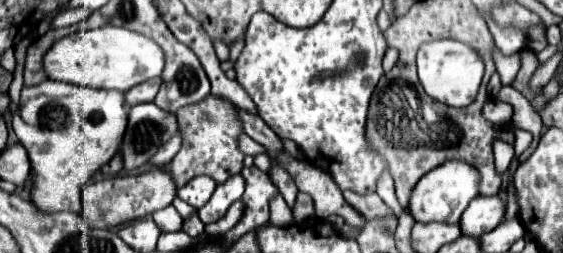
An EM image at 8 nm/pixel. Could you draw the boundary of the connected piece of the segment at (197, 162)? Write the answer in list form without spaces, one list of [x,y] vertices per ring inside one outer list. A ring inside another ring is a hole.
[[[209,96],[205,102],[199,102],[197,106],[185,106],[181,114],[177,114],[181,134],[185,134],[185,142],[173,162],[169,162],[165,168],[173,176],[177,176],[177,186],[185,186],[193,176],[207,174],[217,184],[223,184],[229,176],[235,176],[243,168],[243,154],[237,150],[237,134],[241,134],[241,122],[233,110],[233,104],[227,98],[221,96]]]

